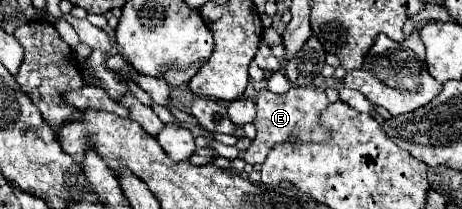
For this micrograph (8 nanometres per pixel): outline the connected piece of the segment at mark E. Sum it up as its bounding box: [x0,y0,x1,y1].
[243,87,331,165]

